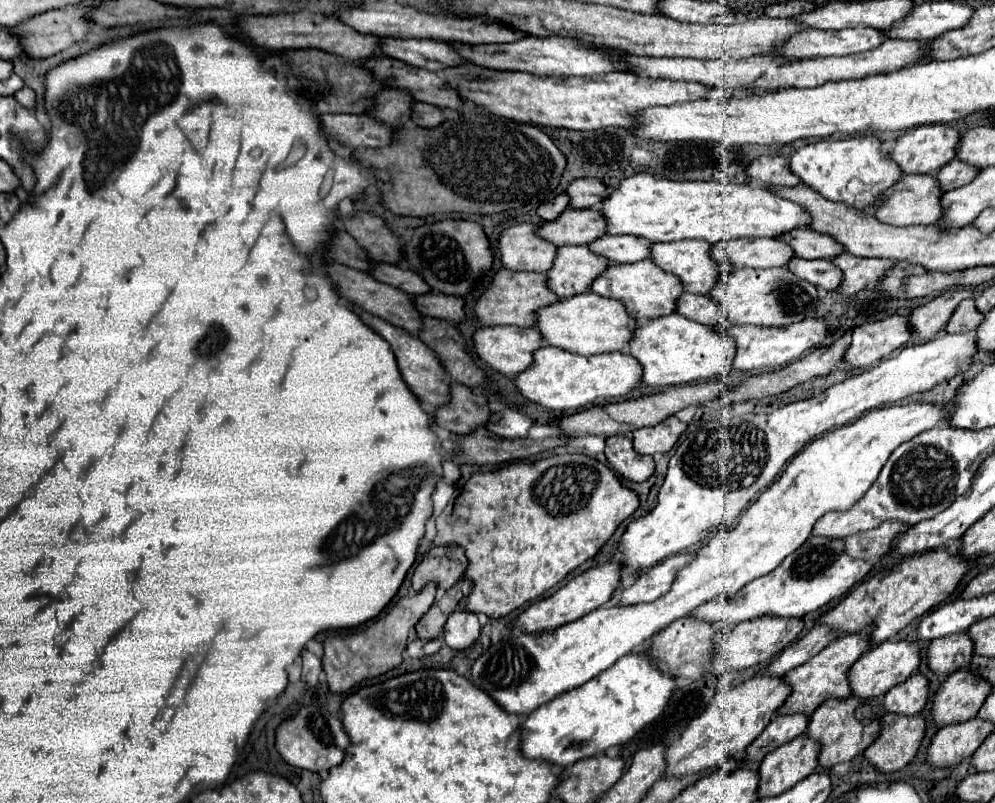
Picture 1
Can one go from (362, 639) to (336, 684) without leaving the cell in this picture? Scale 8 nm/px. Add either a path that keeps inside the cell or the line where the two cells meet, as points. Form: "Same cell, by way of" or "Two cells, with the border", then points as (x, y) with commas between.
Same cell, by way of (342, 670)

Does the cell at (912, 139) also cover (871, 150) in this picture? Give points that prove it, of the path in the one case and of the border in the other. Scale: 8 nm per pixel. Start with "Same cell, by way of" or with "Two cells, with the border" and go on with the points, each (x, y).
Two cells, with the border (887, 150), (889, 158), (901, 169), (901, 172), (904, 175)

